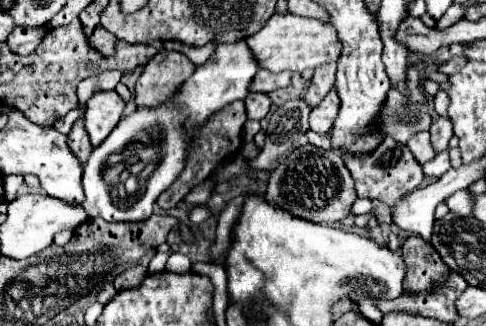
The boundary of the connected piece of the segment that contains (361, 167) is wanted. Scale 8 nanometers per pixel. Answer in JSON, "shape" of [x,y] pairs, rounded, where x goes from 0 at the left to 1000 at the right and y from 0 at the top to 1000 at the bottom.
{"shape":[[[788,423],[788,436],[755,472],[722,472],[722,466],[702,466],[702,485],[710,509],[718,515],[726,552],[730,552],[730,583],[739,607],[776,607],[792,620],[796,632],[807,635],[842,589],[858,583],[858,571],[870,552],[870,521],[842,466],[837,448],[813,442],[813,429]]]}

